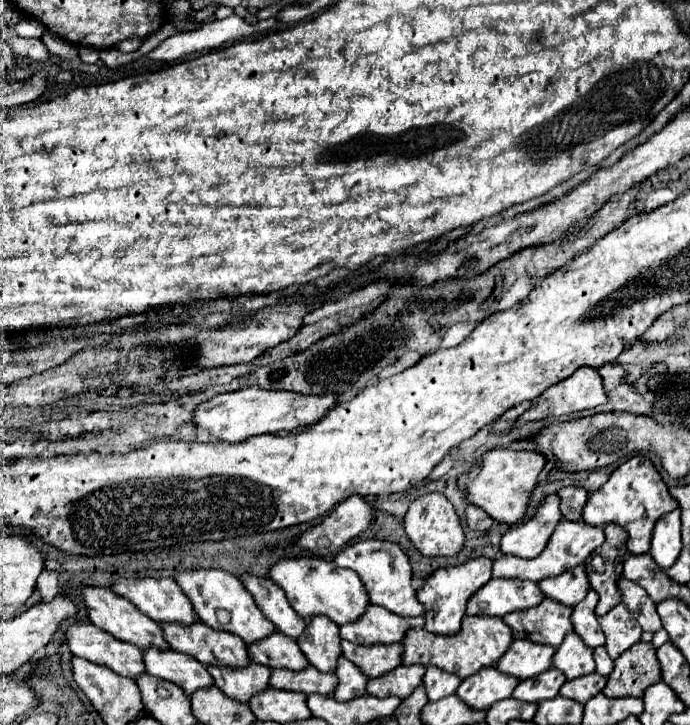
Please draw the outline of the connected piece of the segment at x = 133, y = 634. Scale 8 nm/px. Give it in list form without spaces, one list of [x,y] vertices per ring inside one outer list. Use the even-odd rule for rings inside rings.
[[[84,588],[82,596],[84,596],[84,602],[88,606],[90,622],[96,624],[98,628],[102,628],[104,632],[112,634],[114,638],[118,638],[122,642],[138,646],[140,650],[148,650],[148,648],[168,650],[168,642],[164,640],[162,626],[156,626],[156,622],[152,622],[152,618],[148,618],[146,614],[140,614],[140,610],[136,610],[132,606],[132,602],[120,598],[110,588]]]

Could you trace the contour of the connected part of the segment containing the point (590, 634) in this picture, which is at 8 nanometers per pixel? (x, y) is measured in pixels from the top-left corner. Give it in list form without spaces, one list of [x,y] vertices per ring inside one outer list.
[[[590,590],[588,596],[572,612],[574,630],[584,640],[584,644],[590,648],[604,646],[604,632],[602,632],[598,618],[594,614],[596,604],[598,604],[598,594],[594,590]]]

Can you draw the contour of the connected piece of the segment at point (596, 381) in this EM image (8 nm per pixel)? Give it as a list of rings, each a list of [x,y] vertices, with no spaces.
[[[582,366],[580,370],[576,370],[576,374],[568,376],[556,386],[550,386],[550,390],[544,390],[544,394],[540,394],[540,398],[536,398],[532,406],[514,422],[514,428],[548,416],[564,416],[594,408],[598,404],[604,404],[606,400],[608,398],[600,374],[588,366]]]

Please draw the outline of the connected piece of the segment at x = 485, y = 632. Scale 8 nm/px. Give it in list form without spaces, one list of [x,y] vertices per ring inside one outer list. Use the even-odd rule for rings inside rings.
[[[464,616],[462,630],[454,636],[438,636],[424,628],[412,628],[402,644],[404,644],[404,658],[402,658],[404,666],[412,664],[438,666],[444,672],[468,678],[480,668],[494,666],[500,660],[500,656],[504,656],[504,652],[512,644],[512,630],[502,618],[496,616]]]

